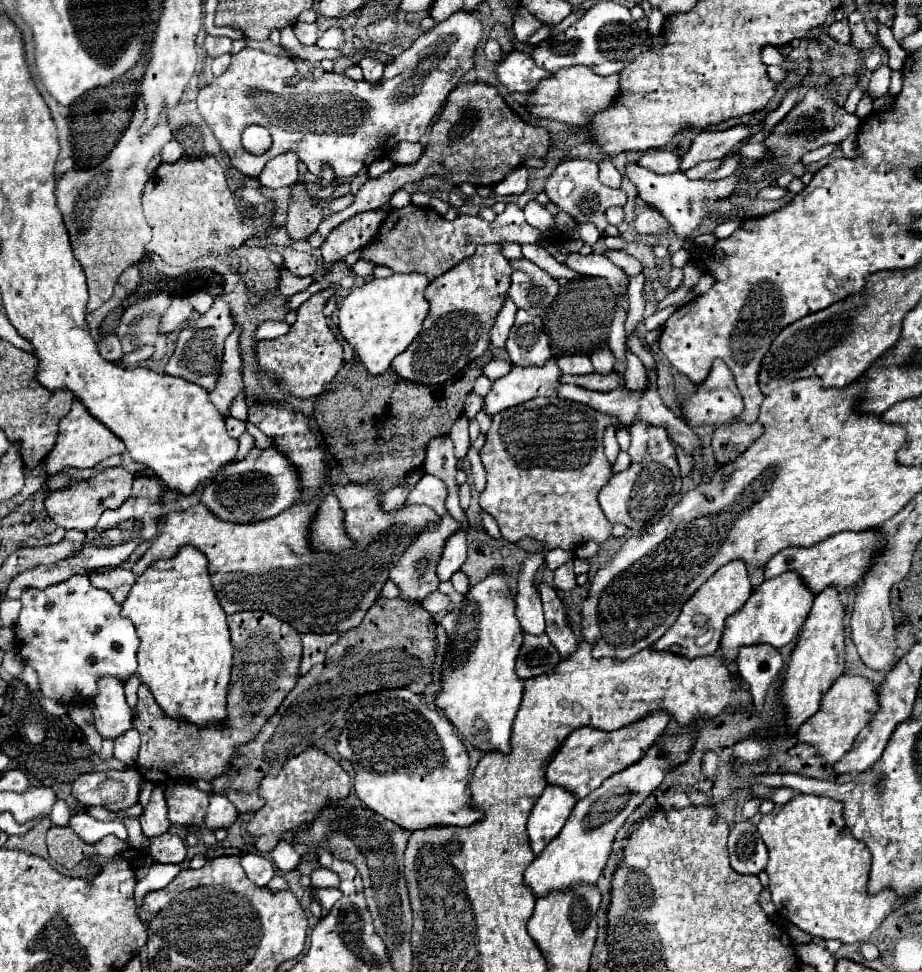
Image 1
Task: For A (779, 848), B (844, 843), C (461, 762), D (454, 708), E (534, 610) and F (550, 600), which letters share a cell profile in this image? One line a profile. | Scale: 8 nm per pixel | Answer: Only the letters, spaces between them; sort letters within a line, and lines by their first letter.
A B
C
D
E
F

